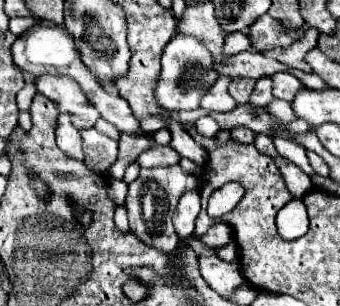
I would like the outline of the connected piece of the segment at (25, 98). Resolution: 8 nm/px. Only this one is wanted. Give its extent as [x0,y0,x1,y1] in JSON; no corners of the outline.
[16,69,37,111]

